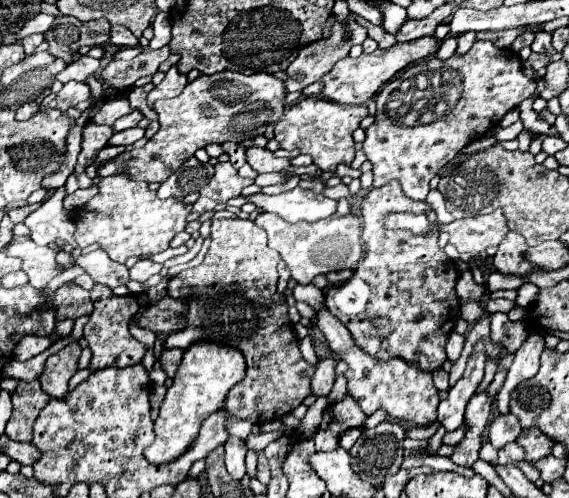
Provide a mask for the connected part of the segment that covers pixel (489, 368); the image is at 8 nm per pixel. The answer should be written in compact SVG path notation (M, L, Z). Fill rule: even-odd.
M504 349L496 359L486 361L485 374L484 374L483 380L478 386L478 389L476 389L476 392L483 391L489 386L497 371L498 363L507 353L508 351Z

